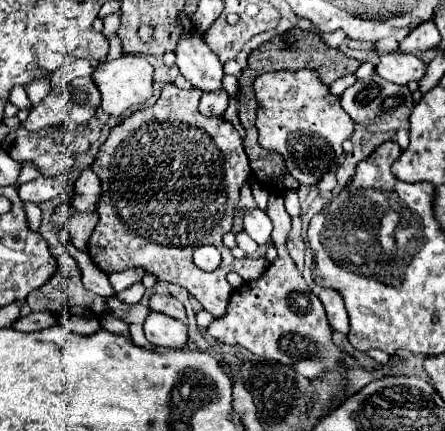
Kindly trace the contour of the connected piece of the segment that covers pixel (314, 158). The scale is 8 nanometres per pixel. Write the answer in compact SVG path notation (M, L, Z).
M286 70L286 72L268 72L254 80L254 92L258 100L258 116L256 116L256 128L258 128L258 142L264 146L264 150L278 152L284 158L284 164L288 172L300 182L300 184L316 184L324 174L336 172L338 158L342 158L344 150L342 144L346 138L354 132L354 122L348 118L348 114L340 106L340 96L330 92L330 86L320 82L320 76L316 70Z

